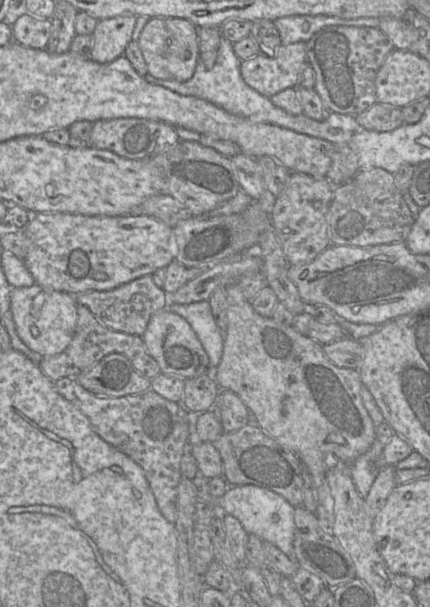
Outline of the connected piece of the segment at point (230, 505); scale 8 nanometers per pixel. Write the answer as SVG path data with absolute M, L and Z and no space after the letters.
M247 484L229 487L223 496L215 499L215 505L238 519L248 534L274 544L285 555L294 558L295 507L283 496L269 489Z

